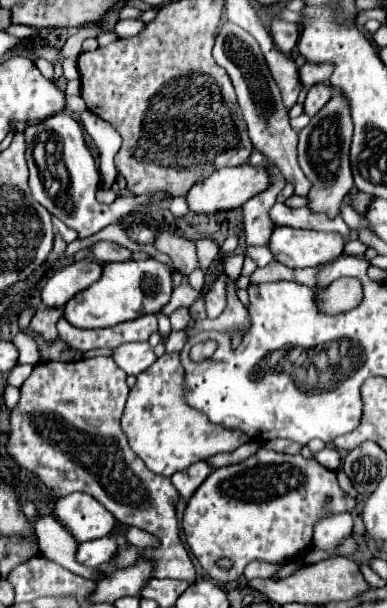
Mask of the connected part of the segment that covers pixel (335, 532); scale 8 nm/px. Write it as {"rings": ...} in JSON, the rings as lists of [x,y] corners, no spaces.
{"rings":[[[331,515],[331,519],[319,519],[315,525],[315,547],[323,549],[329,559],[337,555],[339,543],[351,535],[353,529],[353,519],[351,515]]]}

